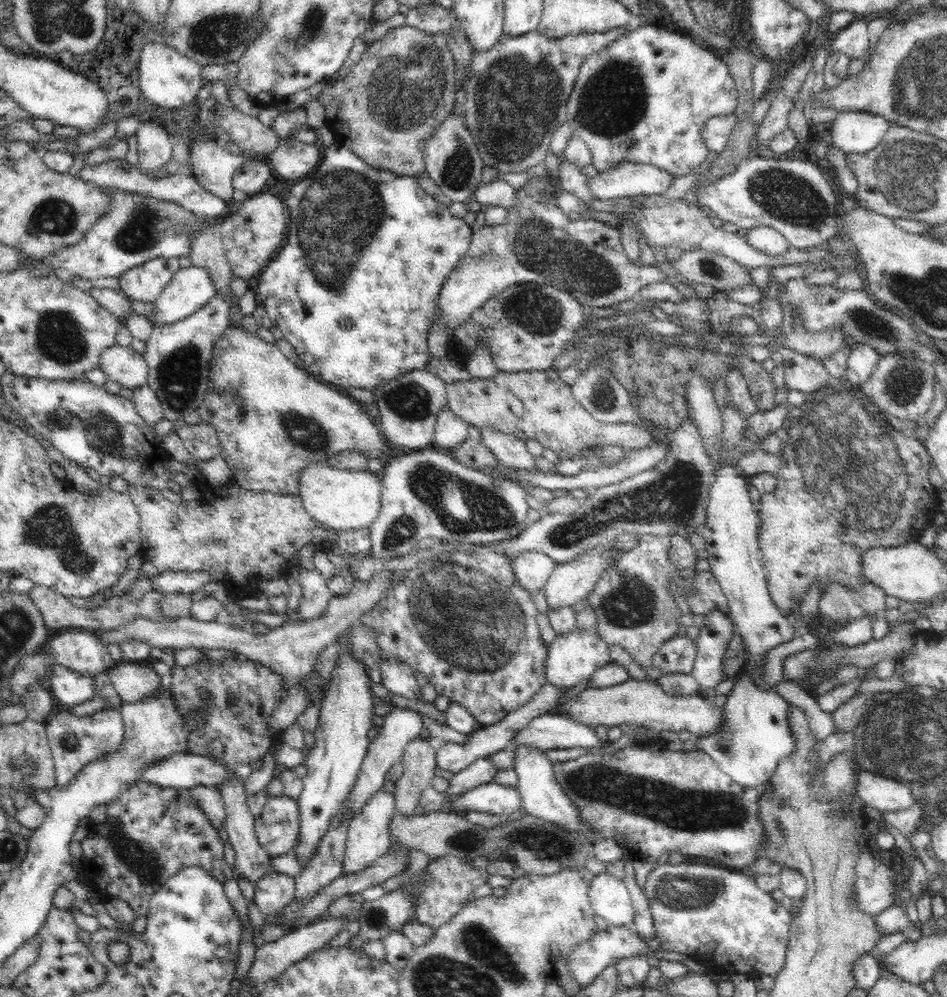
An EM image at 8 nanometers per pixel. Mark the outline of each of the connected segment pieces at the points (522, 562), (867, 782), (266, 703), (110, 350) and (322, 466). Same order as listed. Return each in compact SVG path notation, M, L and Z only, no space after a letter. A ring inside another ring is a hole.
M529 550L522 551L513 558L512 571L518 583L534 597L538 590L546 586L556 565L556 561L546 553Z
M860 768L856 773L857 801L870 806L878 815L888 811L903 811L917 802L906 783Z
M236 655L222 661L204 657L185 667L175 664L170 670L172 679L169 689L176 701L178 713L182 717L188 711L196 709L204 709L206 713L206 726L193 730L185 752L210 755L209 743L218 740L224 745L224 751L219 758L212 756L212 759L230 769L234 769L238 762L249 764L250 761L264 757L271 741L277 736L267 728L267 718L288 688L284 687L284 680L280 675L245 657L239 660ZM201 689L210 693L210 700L200 698Z
M116 342L105 348L99 356L99 367L107 380L118 382L122 387L133 389L147 384L147 362L131 346L123 347Z
M318 460L308 464L298 482L298 497L302 497L308 515L326 528L339 530L362 530L371 528L380 510L382 484L379 475L367 470L343 470L335 468L327 461Z

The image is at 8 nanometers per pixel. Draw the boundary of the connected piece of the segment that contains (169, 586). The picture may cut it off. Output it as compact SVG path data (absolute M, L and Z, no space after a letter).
M203 570L194 572L164 571L154 577L150 587L152 587L152 591L162 593L162 595L190 596L195 591L201 590L204 584L212 581L209 574Z

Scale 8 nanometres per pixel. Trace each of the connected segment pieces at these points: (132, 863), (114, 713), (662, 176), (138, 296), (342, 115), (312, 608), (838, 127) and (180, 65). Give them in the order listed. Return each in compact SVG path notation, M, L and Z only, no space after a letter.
M130 783L122 787L117 797L105 806L105 821L87 825L86 837L81 840L83 853L80 866L86 884L97 892L103 902L113 898L125 900L139 917L149 911L150 899L156 890L184 867L200 867L222 884L232 878L232 868L224 861L224 842L206 813L192 799L189 790Z
M102 709L90 716L74 716L69 712L58 711L50 714L45 729L55 764L55 787L66 788L76 774L96 758L106 758L118 752L124 743L124 723L118 710Z
M624 160L608 170L598 171L594 177L587 178L586 184L594 200L603 203L624 196L662 195L674 178L672 173L660 167Z
M175 257L156 258L130 268L116 279L114 285L132 300L152 302L180 269Z
M404 25L388 30L385 36L370 44L349 73L337 84L327 84L316 99L325 107L327 125L338 143L346 145L371 167L397 175L416 176L425 173L423 150L427 138L455 108L454 98L459 84L455 70L447 34L427 34L424 30Z
M296 567L295 572L302 588L297 617L300 621L304 621L322 616L332 598L325 579L316 569L308 570L303 567Z
M839 112L832 122L832 144L844 154L872 150L885 135L889 122L870 112Z
M148 42L142 50L140 58L140 90L148 101L157 106L172 110L185 108L194 101L200 88L202 88L202 77L200 68L202 66L194 63L190 58L179 54L174 48L161 43Z

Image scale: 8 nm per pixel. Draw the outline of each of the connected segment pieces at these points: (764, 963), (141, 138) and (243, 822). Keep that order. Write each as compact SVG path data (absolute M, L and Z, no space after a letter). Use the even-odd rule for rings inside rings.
M685 859L679 864L672 865L667 862L652 869L646 877L643 891L648 897L648 901L650 901L650 910L652 911L655 930L654 935L659 936L661 938L661 942L663 942L663 946L659 947L660 954L664 953L665 955L674 956L677 954L677 957L692 956L692 959L698 959L698 967L711 967L716 970L724 971L728 975L732 974L734 970L738 970L739 972L748 974L748 976L754 980L758 980L762 977L772 977L776 979L780 970L785 968L791 926L791 916L789 910L784 908L781 903L774 901L774 898L772 898L770 893L766 893L762 891L762 889L758 888L753 875L748 875L746 872L742 873L742 870L719 866L704 860Z
M144 122L137 129L140 172L156 171L172 159L171 135L160 122Z
M234 778L232 782L222 784L218 791L220 791L222 802L226 807L225 827L227 828L229 842L232 844L236 855L234 869L238 870L237 872L246 878L246 880L256 883L266 872L270 871L272 857L262 849L260 841L258 841L258 837L256 837L254 832L255 818L246 805L247 796L244 791L243 781L235 780Z

